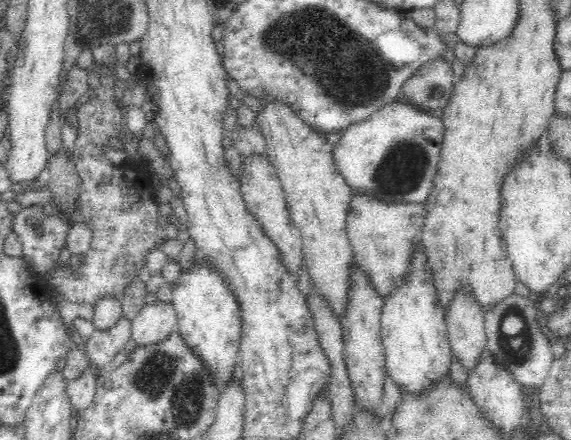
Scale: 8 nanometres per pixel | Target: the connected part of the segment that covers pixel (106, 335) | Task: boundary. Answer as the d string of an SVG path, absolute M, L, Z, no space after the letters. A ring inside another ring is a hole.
M122 314L110 329L95 329L84 347L90 364L104 373L111 367L116 353L125 349L127 342L131 339L131 320Z

